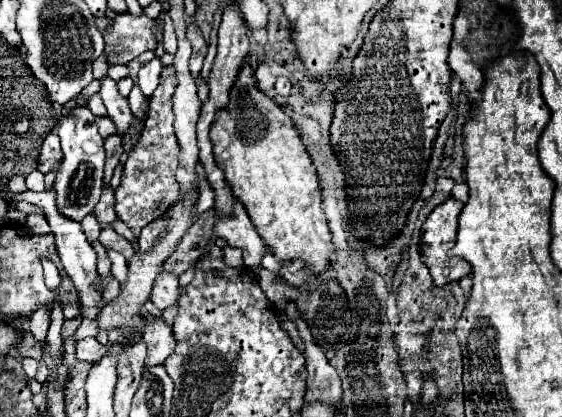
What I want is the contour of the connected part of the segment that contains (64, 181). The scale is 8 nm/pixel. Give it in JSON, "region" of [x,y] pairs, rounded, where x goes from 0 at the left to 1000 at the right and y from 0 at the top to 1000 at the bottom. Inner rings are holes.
{"region":[[[133,254],[130,278],[109,283],[105,312],[109,355],[112,355],[112,388],[98,427],[98,460],[101,460],[101,499],[112,508],[112,518],[144,532],[158,508],[165,508],[169,489],[180,470],[180,432],[183,432],[183,393],[187,393],[187,360],[183,360],[183,331],[173,317],[169,278],[158,259]]]}

